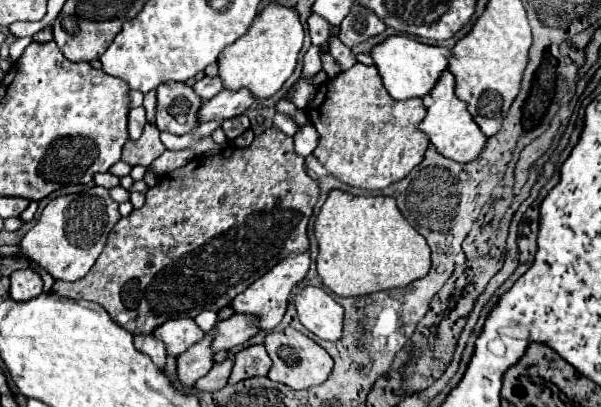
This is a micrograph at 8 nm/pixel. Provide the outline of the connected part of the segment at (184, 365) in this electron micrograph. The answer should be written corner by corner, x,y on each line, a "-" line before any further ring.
215,329
177,357
177,379
183,387
193,387
195,381
213,367
213,351
209,349
213,333

